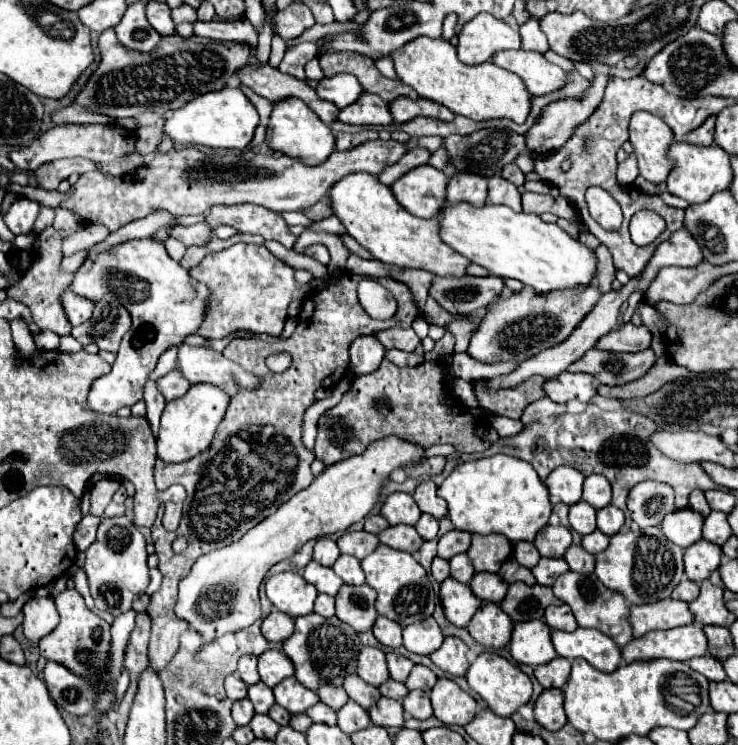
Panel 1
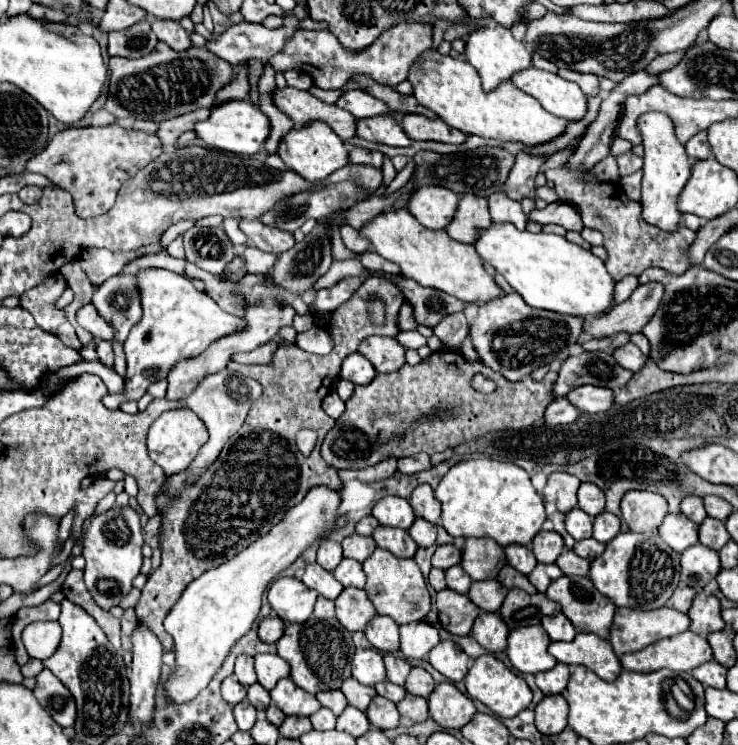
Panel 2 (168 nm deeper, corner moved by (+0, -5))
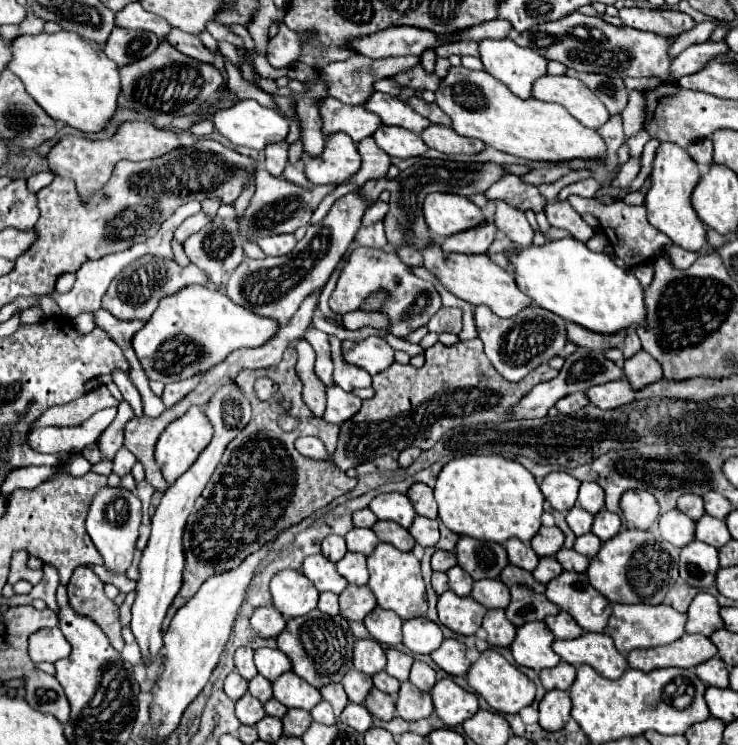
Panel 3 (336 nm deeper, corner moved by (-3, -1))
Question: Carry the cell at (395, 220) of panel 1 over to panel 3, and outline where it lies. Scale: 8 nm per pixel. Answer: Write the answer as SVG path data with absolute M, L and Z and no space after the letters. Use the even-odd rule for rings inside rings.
M439 245L433 247L425 247L423 251L423 259L425 259L425 269L433 271L439 281L451 291L455 293L459 299L471 303L473 307L477 305L487 305L495 315L509 319L513 315L517 315L517 311L523 311L527 307L531 307L531 299L527 299L527 295L523 295L515 283L515 277L507 271L501 269L499 265L495 265L487 255L459 255L459 253L451 253L451 255L443 255Z

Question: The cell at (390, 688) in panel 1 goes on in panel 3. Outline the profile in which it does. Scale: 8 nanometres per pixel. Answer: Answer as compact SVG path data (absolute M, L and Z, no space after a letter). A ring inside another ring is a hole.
M381 671L381 673L375 673L375 675L373 675L373 685L375 685L377 689L381 689L381 691L389 693L389 695L395 695L395 693L399 691L399 681L397 681L395 677L387 675L385 671Z

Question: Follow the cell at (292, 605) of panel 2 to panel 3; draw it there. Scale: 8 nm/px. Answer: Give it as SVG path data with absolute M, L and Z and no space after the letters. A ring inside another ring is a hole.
M279 571L271 579L273 605L285 615L285 619L307 615L317 607L319 591L311 587L309 579L299 571Z

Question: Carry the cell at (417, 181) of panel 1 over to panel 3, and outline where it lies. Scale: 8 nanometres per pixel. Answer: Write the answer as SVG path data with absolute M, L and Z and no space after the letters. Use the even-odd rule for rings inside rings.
M451 193L427 195L423 213L431 233L441 239L447 235L467 231L471 227L479 227L489 221L483 215L483 211L475 203L471 203L467 197L459 197Z

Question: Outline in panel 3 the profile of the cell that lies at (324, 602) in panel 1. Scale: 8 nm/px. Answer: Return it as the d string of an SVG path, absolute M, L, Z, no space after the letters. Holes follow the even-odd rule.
M321 593L317 609L323 611L323 613L327 613L327 615L337 615L337 613L339 613L339 601L337 601L337 595L335 595L335 593Z

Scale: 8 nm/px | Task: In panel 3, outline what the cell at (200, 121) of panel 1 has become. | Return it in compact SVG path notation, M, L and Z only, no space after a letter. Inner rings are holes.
M251 99L237 101L233 107L219 111L213 117L213 121L215 121L215 129L223 137L227 137L233 143L233 147L249 147L249 149L257 149L257 151L263 151L271 143L285 141L285 137L289 133L289 121L283 115L279 115L275 109L263 107Z

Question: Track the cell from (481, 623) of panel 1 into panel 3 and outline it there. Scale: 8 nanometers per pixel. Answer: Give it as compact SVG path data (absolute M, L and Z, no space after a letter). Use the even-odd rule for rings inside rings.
M489 609L483 619L483 629L487 631L489 645L495 645L495 647L509 647L517 631L513 623L505 617L503 609Z

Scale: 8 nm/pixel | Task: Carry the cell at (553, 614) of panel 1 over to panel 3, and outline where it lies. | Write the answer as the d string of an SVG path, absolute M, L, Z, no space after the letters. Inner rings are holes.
M561 611L559 615L547 617L545 623L547 623L547 627L553 631L553 635L555 635L557 639L575 639L575 637L581 637L581 635L583 635L583 629L581 629L581 627L575 623L575 619L573 619L569 613L565 613L565 611Z

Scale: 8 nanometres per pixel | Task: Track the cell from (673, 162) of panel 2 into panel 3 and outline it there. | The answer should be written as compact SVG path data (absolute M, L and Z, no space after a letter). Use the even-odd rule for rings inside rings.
M661 143L655 157L655 167L651 173L651 189L645 199L647 207L647 219L653 227L657 227L661 233L665 233L675 245L687 249L687 251L701 251L707 243L707 229L705 223L699 219L691 205L691 193L695 185L699 183L701 175L697 169L697 163L691 161L687 151L675 143Z

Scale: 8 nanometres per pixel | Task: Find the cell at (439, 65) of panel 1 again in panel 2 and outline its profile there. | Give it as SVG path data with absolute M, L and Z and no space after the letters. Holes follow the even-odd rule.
M426 49L420 59L408 71L408 81L414 87L414 97L420 105L434 111L450 127L460 129L462 133L474 133L480 137L504 139L504 141L522 141L526 145L538 145L554 139L566 127L566 121L548 113L532 95L520 91L510 81L500 83L492 91L484 91L476 69L462 59L438 53L438 49Z

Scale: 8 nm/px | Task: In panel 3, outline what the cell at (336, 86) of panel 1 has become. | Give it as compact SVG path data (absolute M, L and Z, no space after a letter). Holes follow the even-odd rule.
M387 93L371 95L371 99L365 103L365 107L369 111L377 113L385 125L403 127L403 129L407 129L411 133L417 133L417 135L431 125L429 119L415 113L405 101L395 99L391 95L387 95Z

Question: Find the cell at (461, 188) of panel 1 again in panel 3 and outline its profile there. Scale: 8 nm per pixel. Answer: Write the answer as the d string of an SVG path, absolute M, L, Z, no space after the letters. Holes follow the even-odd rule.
M489 221L481 227L447 237L441 245L441 251L443 251L443 255L449 255L449 253L483 255L483 253L487 253L493 239L495 239L495 225L493 225L493 221Z

